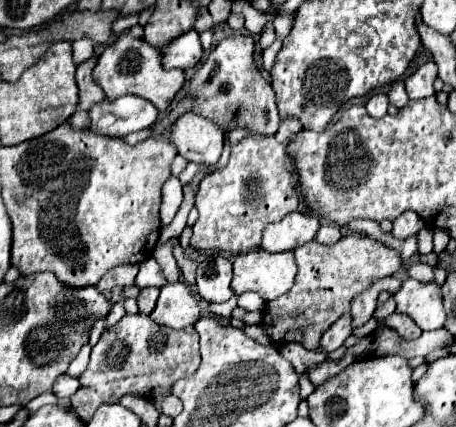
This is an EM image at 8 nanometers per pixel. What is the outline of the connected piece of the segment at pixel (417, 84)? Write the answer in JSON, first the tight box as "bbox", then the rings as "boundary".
{"bbox":[406,61,438,99],"boundary":[[[428,61],[422,67],[418,67],[410,77],[406,77],[406,93],[410,99],[426,99],[430,95],[434,95],[434,81],[436,81],[438,73],[436,73],[436,63]]]}

